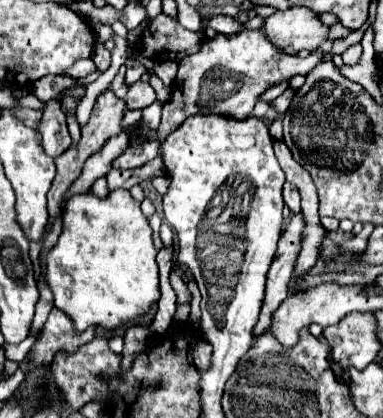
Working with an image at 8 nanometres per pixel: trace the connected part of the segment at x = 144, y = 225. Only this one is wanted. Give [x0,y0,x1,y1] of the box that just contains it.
[47,190,161,332]

